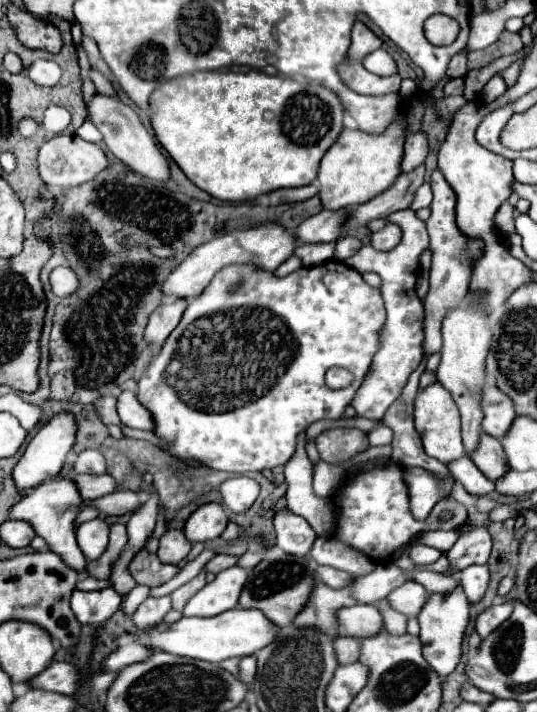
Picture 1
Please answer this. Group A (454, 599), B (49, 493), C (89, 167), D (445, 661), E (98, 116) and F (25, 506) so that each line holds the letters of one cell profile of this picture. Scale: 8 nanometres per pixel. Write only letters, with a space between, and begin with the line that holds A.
A D
B F
C
E

